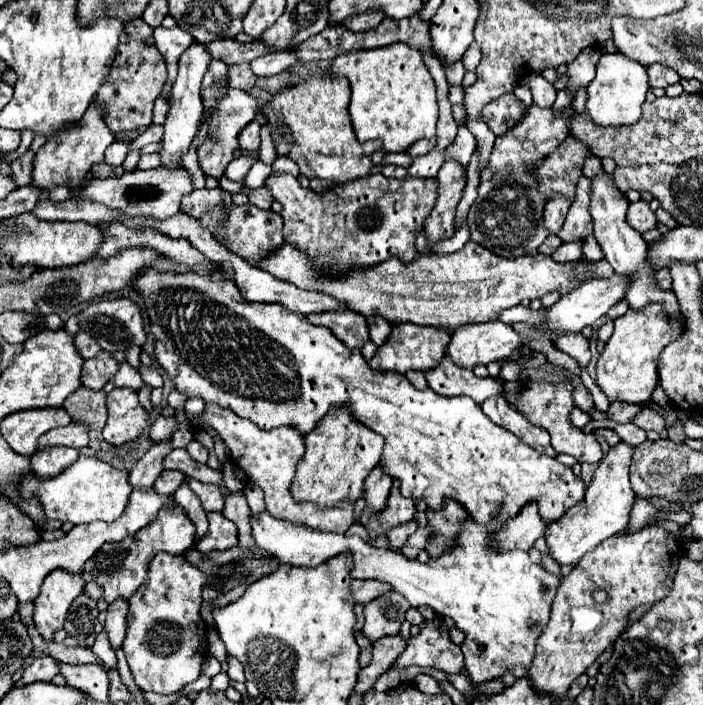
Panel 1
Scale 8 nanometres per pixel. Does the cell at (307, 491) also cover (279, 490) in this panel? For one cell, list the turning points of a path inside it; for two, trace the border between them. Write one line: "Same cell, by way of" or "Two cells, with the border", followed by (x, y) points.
Two cells, with the border (298, 464), (296, 467), (296, 474), (293, 483), (290, 487), (293, 498), (297, 502), (313, 503), (316, 507), (319, 508), (325, 509), (330, 507)

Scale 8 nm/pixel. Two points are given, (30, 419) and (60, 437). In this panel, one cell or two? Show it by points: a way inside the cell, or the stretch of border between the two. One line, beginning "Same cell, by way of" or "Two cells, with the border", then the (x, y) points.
Two cells, with the border (37, 451), (38, 441), (40, 440), (41, 436), (44, 436), (47, 432), (49, 432), (49, 430), (54, 430), (60, 427), (68, 426), (72, 421)

